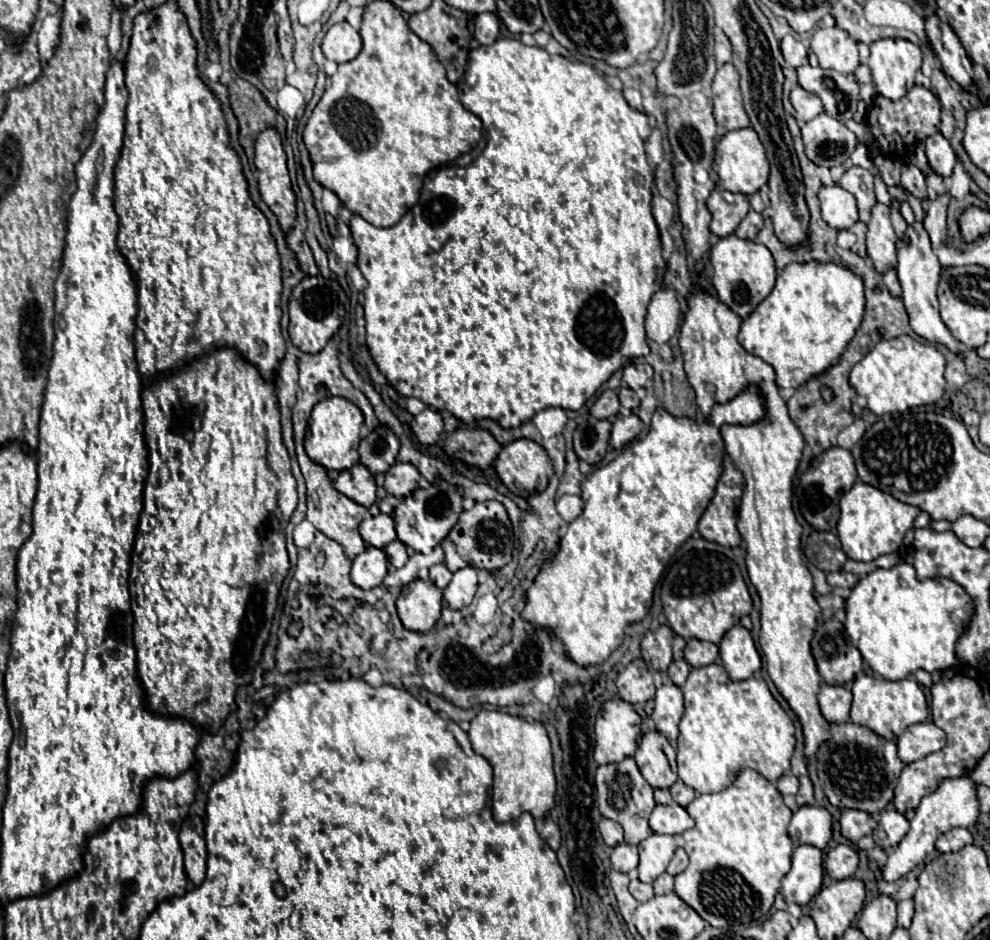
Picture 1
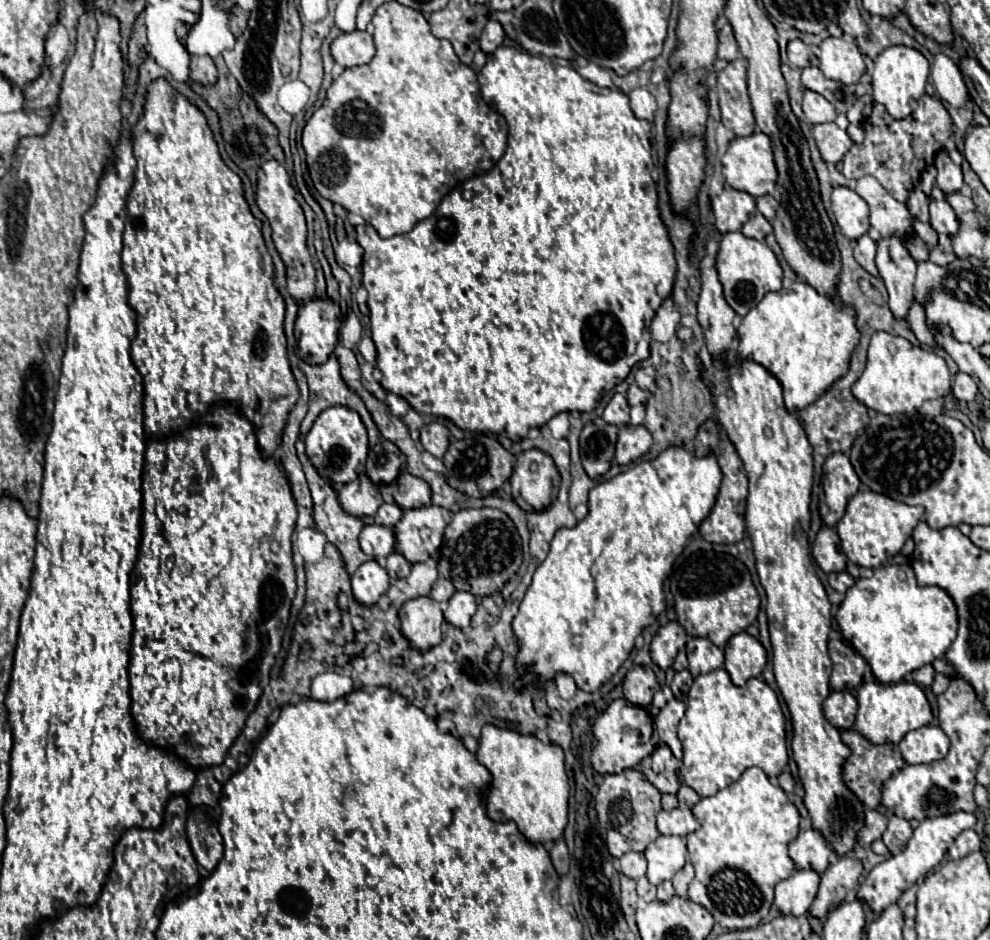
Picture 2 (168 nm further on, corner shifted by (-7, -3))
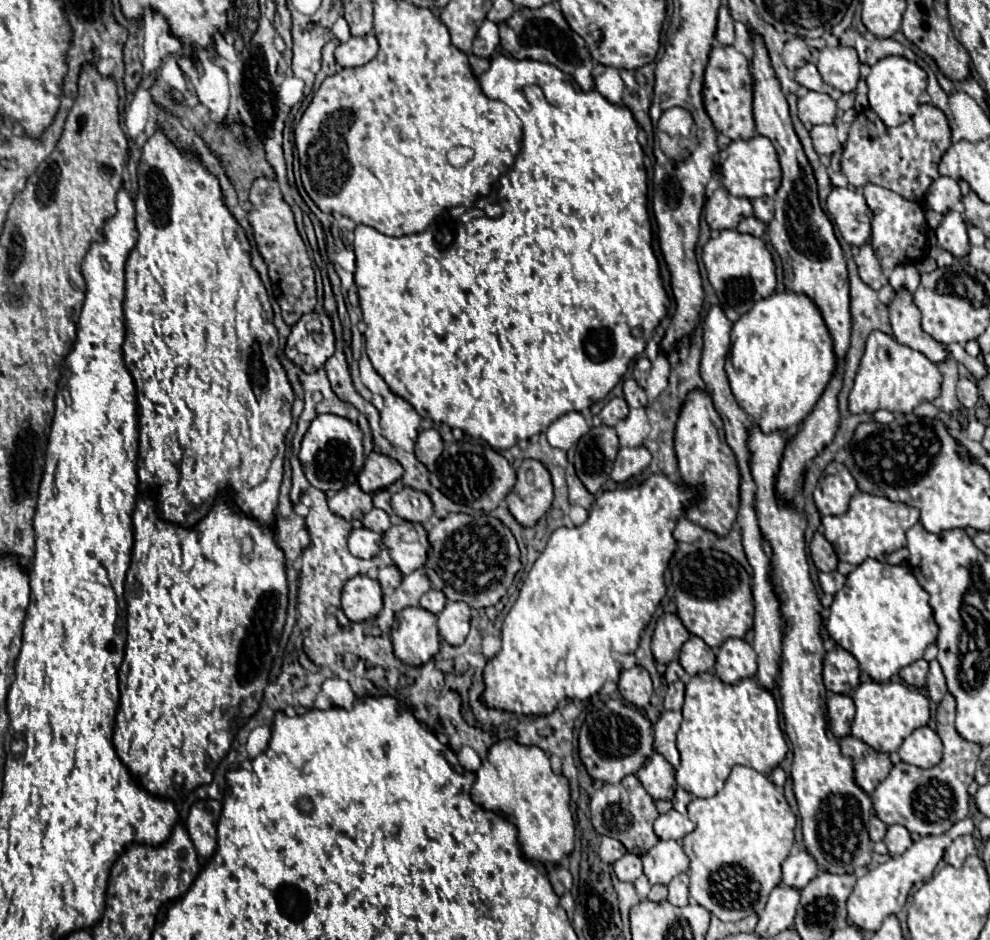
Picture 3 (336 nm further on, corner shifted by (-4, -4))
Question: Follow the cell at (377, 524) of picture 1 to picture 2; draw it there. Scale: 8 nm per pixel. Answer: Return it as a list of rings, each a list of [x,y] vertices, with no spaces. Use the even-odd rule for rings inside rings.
[[[376,523],[366,525],[360,533],[360,547],[366,555],[370,555],[374,559],[388,557],[396,549],[394,531],[390,527],[382,527]]]

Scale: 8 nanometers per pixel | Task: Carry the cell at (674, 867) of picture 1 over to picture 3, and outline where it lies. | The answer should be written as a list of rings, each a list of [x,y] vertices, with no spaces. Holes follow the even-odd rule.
[[[679,874],[671,880],[667,900],[673,906],[687,906],[689,904],[689,876],[687,874]]]

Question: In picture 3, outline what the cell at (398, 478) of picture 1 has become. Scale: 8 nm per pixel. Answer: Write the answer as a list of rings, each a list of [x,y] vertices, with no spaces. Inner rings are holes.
[[[403,488],[401,492],[393,494],[391,506],[399,518],[417,524],[425,524],[433,514],[433,504],[429,496],[411,488]]]

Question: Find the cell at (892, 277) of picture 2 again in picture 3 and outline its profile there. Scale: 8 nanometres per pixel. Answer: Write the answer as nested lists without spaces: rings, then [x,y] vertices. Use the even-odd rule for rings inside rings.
[[[893,292],[889,304],[889,318],[893,326],[893,336],[897,342],[923,352],[931,362],[939,364],[949,358],[949,350],[945,344],[939,344],[935,338],[927,336],[919,324],[919,310],[913,304],[913,298],[905,292]]]

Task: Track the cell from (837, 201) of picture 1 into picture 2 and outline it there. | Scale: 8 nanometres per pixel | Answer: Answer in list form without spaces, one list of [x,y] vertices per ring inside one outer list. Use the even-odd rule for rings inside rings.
[[[836,187],[832,193],[832,211],[836,223],[848,239],[858,239],[870,227],[868,203],[848,187]]]

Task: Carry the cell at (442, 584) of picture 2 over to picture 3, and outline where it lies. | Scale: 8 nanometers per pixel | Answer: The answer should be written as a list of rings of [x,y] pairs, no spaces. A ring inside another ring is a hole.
[[[431,588],[427,594],[423,594],[419,606],[425,608],[425,610],[429,610],[429,612],[433,612],[433,614],[439,614],[445,608],[445,602],[447,602],[447,598],[443,596],[443,592]]]

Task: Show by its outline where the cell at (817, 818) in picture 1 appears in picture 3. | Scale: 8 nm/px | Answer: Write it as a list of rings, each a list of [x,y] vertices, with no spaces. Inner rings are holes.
[[[805,850],[793,852],[781,864],[781,882],[789,888],[803,890],[817,876],[817,870],[817,862],[811,858],[811,854],[807,854]]]

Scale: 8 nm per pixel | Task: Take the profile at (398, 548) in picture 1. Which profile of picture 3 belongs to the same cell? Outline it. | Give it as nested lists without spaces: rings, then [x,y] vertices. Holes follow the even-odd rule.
[[[381,566],[379,574],[377,574],[377,582],[385,592],[391,592],[393,588],[397,588],[401,584],[401,572],[395,566]]]

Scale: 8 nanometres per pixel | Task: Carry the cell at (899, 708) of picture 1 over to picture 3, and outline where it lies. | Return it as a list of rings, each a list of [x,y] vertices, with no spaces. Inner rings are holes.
[[[865,682],[855,690],[853,700],[857,714],[851,726],[851,734],[869,744],[873,750],[885,752],[889,756],[899,750],[901,742],[913,730],[927,726],[929,722],[929,700],[917,688],[899,682]]]

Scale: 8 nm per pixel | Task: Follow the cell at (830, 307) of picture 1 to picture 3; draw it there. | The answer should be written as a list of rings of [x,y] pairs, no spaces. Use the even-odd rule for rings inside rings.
[[[777,292],[757,302],[731,328],[731,350],[725,362],[725,372],[737,404],[753,418],[763,434],[801,424],[815,408],[835,372],[833,342],[815,304],[805,294],[795,292]]]

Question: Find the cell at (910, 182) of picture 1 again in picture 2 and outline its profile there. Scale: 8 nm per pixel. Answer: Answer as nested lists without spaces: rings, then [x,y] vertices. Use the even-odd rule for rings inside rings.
[[[928,197],[928,209],[930,209],[930,225],[944,235],[954,235],[958,231],[958,219],[952,209],[948,209],[946,201],[936,201]]]

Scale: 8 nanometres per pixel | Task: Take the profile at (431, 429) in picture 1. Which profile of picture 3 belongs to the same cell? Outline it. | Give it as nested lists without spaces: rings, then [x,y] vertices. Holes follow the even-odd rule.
[[[423,430],[417,438],[417,446],[415,446],[415,454],[417,460],[423,464],[431,464],[439,458],[439,454],[443,452],[443,442],[437,430]]]

